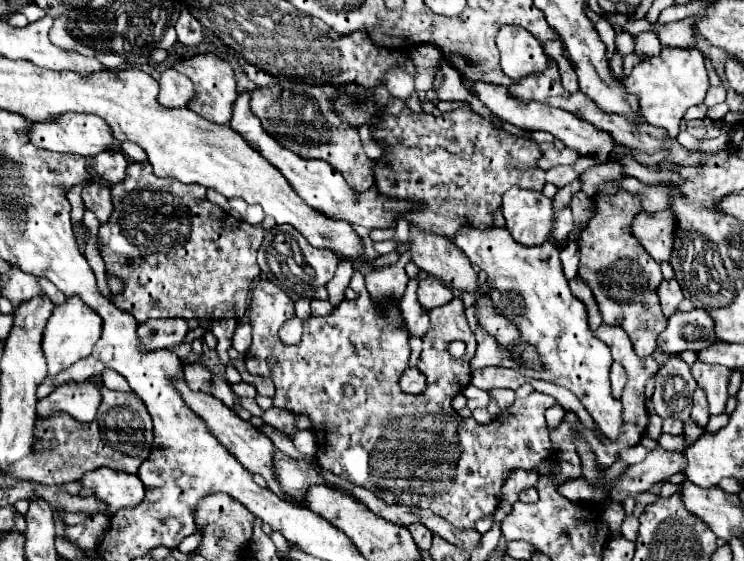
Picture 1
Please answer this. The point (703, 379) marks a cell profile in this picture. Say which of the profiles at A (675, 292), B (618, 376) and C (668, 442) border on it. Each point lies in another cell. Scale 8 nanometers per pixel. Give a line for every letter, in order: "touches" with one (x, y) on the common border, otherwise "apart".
A: apart
B: apart
C: apart

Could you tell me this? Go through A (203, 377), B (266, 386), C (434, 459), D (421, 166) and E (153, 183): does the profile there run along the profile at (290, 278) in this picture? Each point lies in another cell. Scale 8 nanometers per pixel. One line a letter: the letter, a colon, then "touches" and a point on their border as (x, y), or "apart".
A: apart
B: apart
C: touches (282, 289)
D: apart
E: touches (260, 247)

